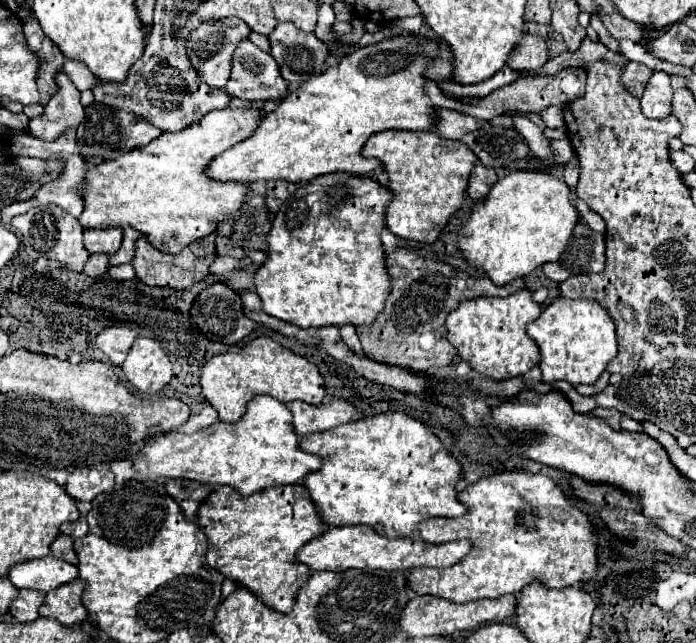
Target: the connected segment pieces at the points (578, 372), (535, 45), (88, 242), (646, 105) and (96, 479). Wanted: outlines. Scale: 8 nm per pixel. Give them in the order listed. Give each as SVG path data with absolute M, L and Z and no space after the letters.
M557 297L543 309L539 319L527 325L527 335L541 349L539 367L545 383L569 381L573 387L595 383L619 349L613 317L601 307L601 303L595 303L595 299Z
M527 33L527 37L509 55L507 65L517 73L525 73L531 69L541 69L547 61L549 61L549 49L545 39Z
M101 229L101 231L85 231L83 243L89 253L115 253L121 247L123 231L117 229Z
M655 71L649 79L645 93L641 97L643 115L649 119L663 119L671 115L673 109L673 87L671 77L665 71Z
M77 467L67 477L67 493L77 501L91 501L99 493L113 489L113 475L101 473L95 467Z

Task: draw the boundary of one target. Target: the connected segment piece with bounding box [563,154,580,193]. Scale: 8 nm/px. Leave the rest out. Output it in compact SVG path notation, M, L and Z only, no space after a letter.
M575 154L574 155L574 160L576 162L576 169L573 170L564 170L563 177L565 183L569 185L571 192L575 192L575 187L577 186L578 180L579 180L579 164L578 164L578 156Z

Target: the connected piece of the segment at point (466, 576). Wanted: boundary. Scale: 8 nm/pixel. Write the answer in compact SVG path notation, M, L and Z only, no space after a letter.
M505 471L465 487L459 493L459 499L469 507L467 515L455 519L429 519L419 525L419 535L429 543L471 539L473 549L453 567L414 568L407 575L407 585L419 595L427 593L465 603L519 593L533 581L541 581L551 589L565 589L597 575L597 525L551 477L541 473Z

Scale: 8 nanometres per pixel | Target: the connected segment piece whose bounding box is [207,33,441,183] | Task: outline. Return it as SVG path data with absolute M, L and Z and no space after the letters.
M401 33L385 41L351 51L337 65L329 67L321 75L311 77L297 91L281 99L279 105L263 117L261 125L249 139L233 145L223 155L211 161L211 165L207 167L207 175L219 181L253 183L253 181L285 179L285 181L299 183L299 181L309 181L317 175L335 173L335 171L367 175L367 173L381 169L383 163L379 159L369 159L361 155L363 143L367 143L371 135L385 131L385 129L429 131L437 125L437 109L427 97L423 85L427 81L425 77L427 67L433 65L435 57L439 55L439 45L441 45L439 37Z

